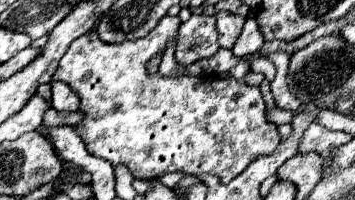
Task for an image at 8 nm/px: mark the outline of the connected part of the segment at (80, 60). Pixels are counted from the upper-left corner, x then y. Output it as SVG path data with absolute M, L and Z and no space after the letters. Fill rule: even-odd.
M163 16L147 36L121 44L107 44L95 30L91 30L89 34L71 42L59 60L53 80L65 82L81 98L79 112L83 114L83 120L73 128L93 156L105 158L113 166L125 164L135 178L159 178L165 172L183 172L191 176L215 174L223 184L227 184L255 158L273 154L281 136L277 126L265 120L265 102L259 86L247 86L235 78L207 78L199 82L199 76L165 78L161 74L147 74L149 58L159 50L165 50L171 38L177 38L179 24L179 18Z

